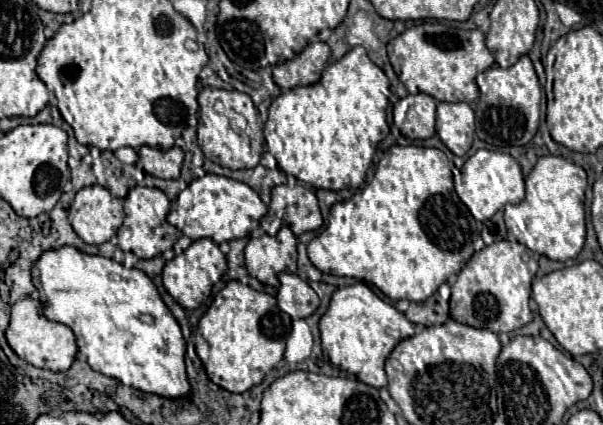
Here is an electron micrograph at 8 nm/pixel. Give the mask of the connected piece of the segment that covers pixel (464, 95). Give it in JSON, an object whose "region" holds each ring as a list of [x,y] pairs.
{"region":[[[421,23],[405,29],[387,43],[387,55],[409,93],[427,93],[437,101],[475,101],[479,97],[475,75],[495,65],[479,29],[455,29],[443,23]]]}

